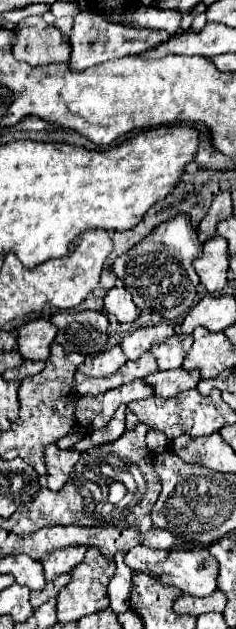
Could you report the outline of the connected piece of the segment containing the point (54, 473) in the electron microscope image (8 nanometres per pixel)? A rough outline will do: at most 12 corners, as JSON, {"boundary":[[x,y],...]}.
{"boundary":[[45,449],[47,487],[61,491],[79,461],[77,451]]}

